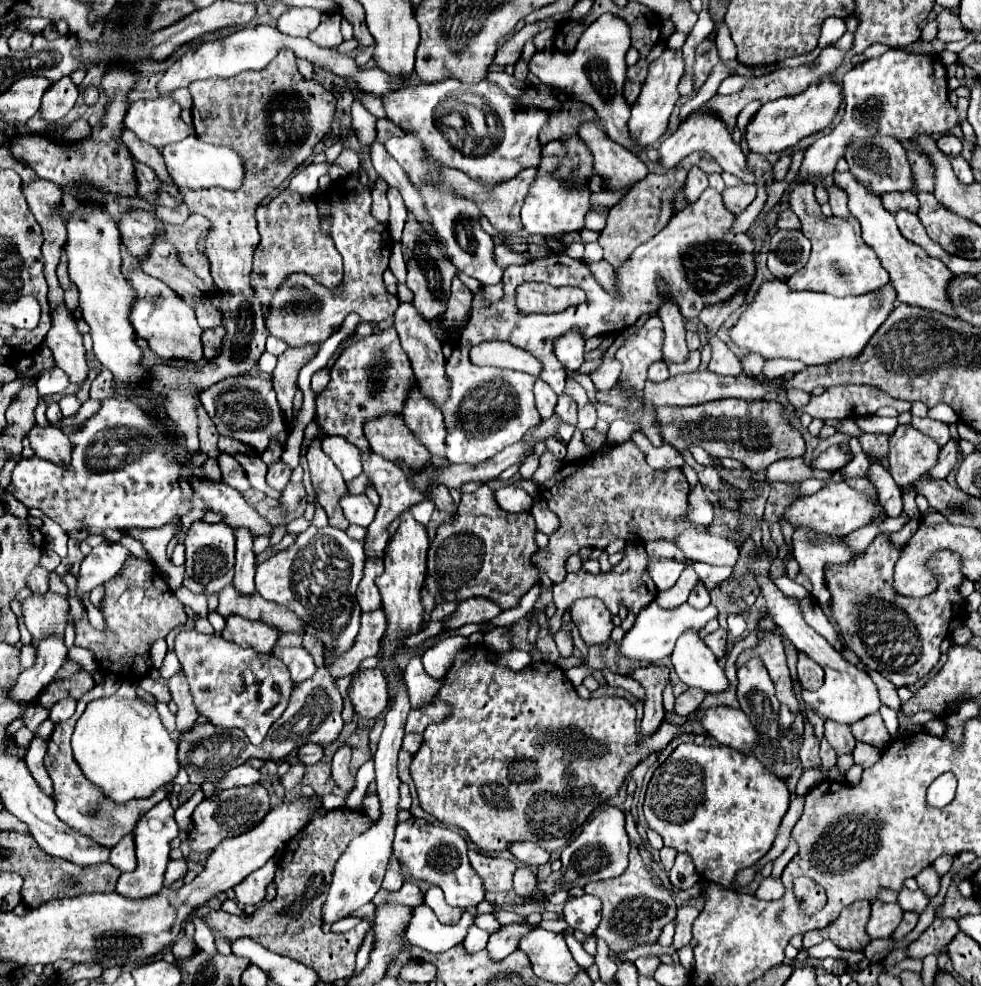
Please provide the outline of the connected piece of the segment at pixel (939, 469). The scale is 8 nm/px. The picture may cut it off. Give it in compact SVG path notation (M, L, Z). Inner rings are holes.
M950 440L950 442L942 448L942 452L940 452L940 462L938 462L938 466L932 468L932 472L928 472L926 476L930 476L930 478L946 478L948 472L956 466L956 462L958 462L958 442Z

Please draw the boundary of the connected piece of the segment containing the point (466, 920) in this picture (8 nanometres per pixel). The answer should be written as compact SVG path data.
M422 904L414 908L414 916L406 930L406 940L408 944L420 946L436 954L460 944L466 938L466 932L472 924L474 924L472 916L462 916L460 922L454 926L440 924L436 914L428 906Z

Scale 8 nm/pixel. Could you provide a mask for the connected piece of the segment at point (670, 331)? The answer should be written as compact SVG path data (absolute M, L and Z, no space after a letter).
M662 304L658 312L662 324L664 324L664 346L662 346L662 360L664 362L676 362L682 364L688 360L688 346L686 346L686 330L682 324L682 316L676 310L676 304Z

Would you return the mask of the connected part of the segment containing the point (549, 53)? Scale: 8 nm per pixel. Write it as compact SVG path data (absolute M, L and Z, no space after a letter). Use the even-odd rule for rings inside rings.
M602 14L592 22L580 36L572 52L560 50L538 50L530 60L530 72L540 78L542 84L564 92L566 96L592 106L598 114L598 120L604 124L606 134L628 148L628 118L630 106L624 98L626 84L626 52L630 48L630 26L624 18L616 14Z

